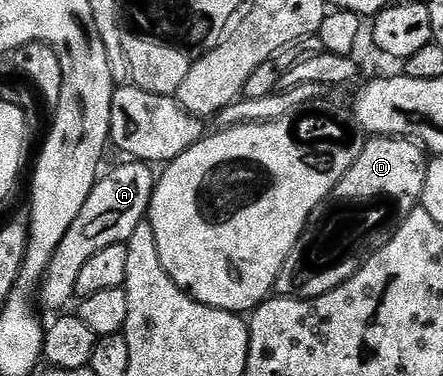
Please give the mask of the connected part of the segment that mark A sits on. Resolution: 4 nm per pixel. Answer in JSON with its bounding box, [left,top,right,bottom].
[39,159,155,309]

